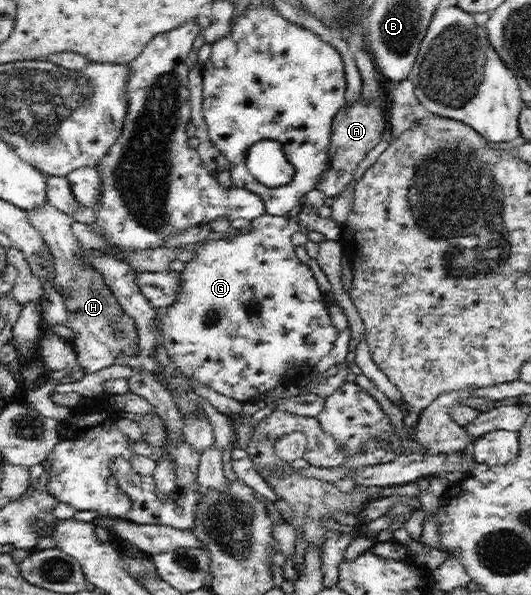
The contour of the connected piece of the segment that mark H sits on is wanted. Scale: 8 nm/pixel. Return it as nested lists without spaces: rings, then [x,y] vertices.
[[[50,204],[28,215],[31,224],[42,232],[52,255],[54,283],[67,311],[63,325],[75,334],[70,342],[81,367],[87,373],[95,373],[115,365],[121,356],[139,356],[139,329],[135,319],[123,308],[103,273],[86,260],[85,249],[73,229],[73,216],[59,212]]]

